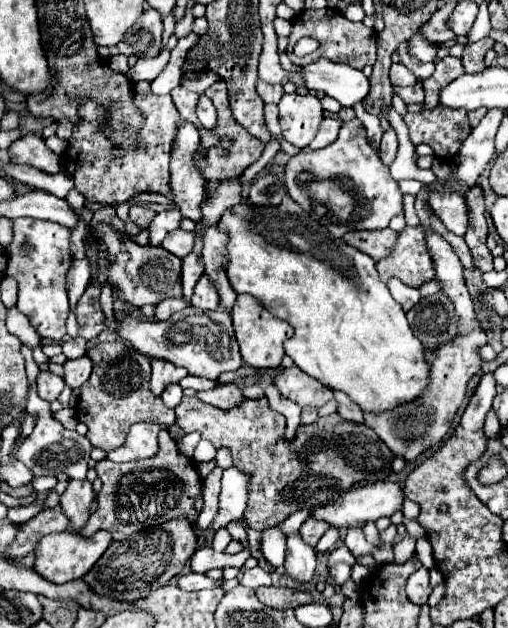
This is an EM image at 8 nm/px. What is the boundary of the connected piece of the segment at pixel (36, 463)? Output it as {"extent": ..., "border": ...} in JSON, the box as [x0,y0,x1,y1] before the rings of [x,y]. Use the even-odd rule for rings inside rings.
{"extent":[17,346,91,480],"border":[[[23,346],[21,348],[23,358],[27,362],[27,380],[29,380],[29,396],[27,396],[27,412],[29,414],[37,414],[37,424],[35,430],[31,432],[31,436],[19,446],[17,450],[17,460],[21,460],[35,476],[57,476],[57,474],[67,474],[69,478],[75,480],[85,480],[87,476],[87,464],[89,464],[89,454],[91,454],[91,442],[87,440],[87,436],[77,434],[75,430],[67,430],[63,428],[55,418],[51,418],[49,412],[49,402],[41,400],[37,396],[37,384],[35,378],[39,374],[39,366],[33,360],[31,348]]]}

